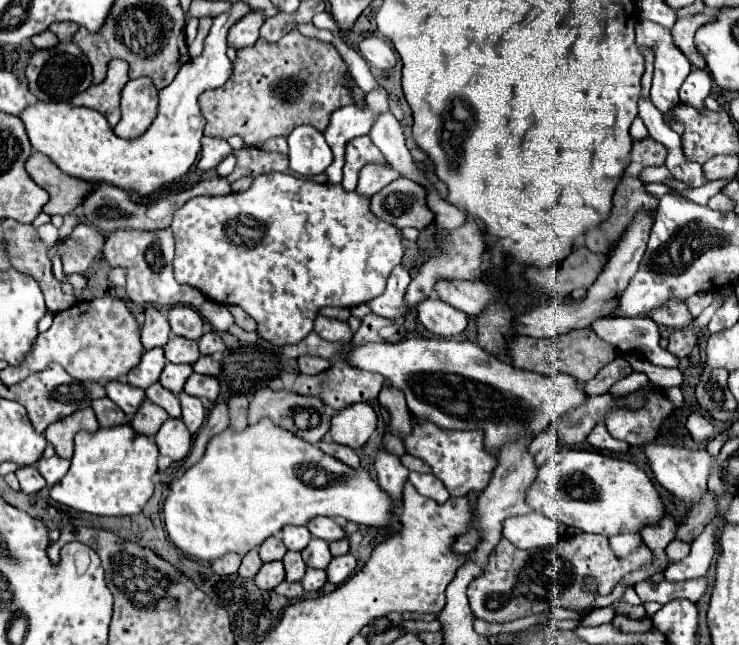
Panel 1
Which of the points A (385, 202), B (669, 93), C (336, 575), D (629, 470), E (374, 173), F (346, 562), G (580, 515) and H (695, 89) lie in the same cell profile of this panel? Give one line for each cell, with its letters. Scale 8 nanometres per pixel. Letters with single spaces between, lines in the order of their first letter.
A
B
C F
D G
E
H

